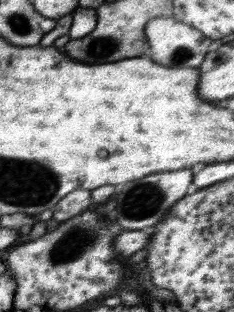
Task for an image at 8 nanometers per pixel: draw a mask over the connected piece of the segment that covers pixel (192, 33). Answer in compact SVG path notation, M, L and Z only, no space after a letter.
M172 17L156 18L148 22L144 35L148 39L149 57L168 68L197 68L202 64L206 53L215 46L200 30L177 22Z

